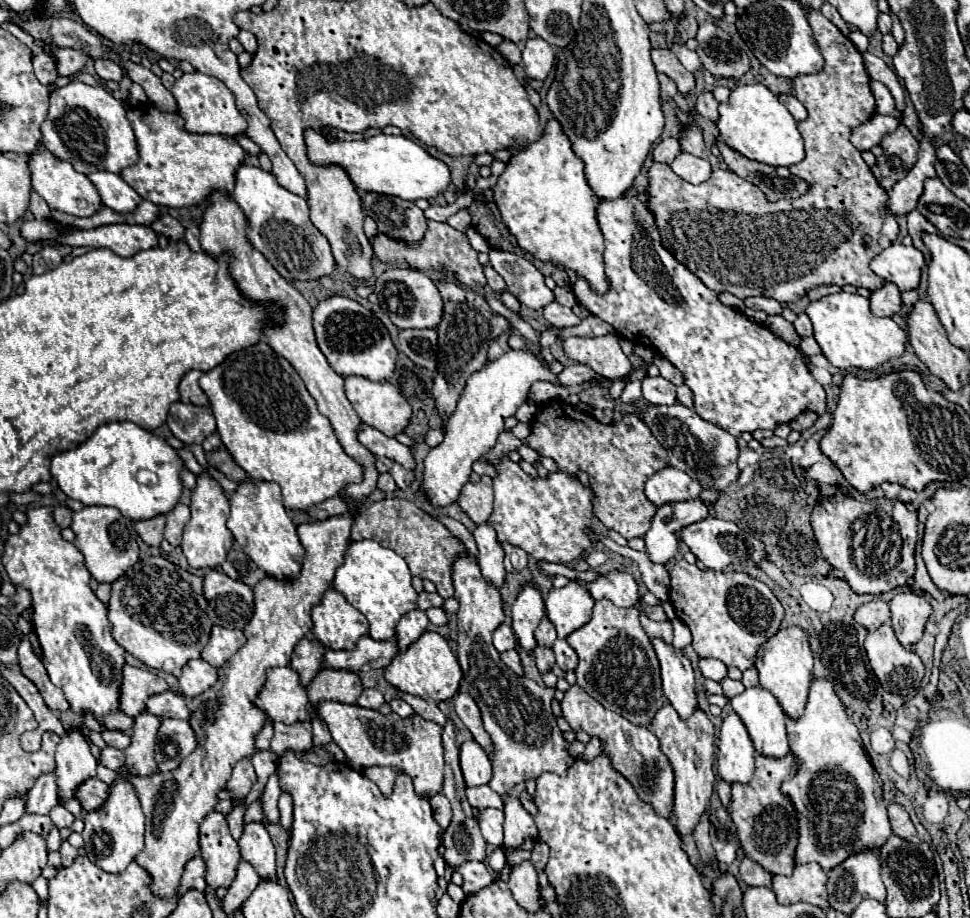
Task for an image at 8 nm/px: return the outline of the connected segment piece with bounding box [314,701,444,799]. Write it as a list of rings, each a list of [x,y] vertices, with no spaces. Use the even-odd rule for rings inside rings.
[[[320,701],[314,709],[314,717],[324,721],[332,733],[334,741],[328,743],[324,749],[332,755],[334,761],[348,761],[354,769],[368,765],[400,767],[406,775],[412,777],[416,793],[426,799],[442,791],[444,745],[440,737],[442,727],[438,723],[426,721],[416,713],[408,719],[402,719],[396,713],[382,715],[374,709],[364,709],[360,705],[346,705],[338,701]]]

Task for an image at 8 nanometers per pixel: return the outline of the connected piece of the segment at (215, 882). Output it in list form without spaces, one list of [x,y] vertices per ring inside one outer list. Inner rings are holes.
[[[210,813],[200,825],[200,849],[206,863],[206,881],[212,889],[230,887],[240,861],[238,841],[230,835],[226,817]]]

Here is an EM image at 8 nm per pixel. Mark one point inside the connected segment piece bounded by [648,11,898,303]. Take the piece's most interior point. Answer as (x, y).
(716, 229)

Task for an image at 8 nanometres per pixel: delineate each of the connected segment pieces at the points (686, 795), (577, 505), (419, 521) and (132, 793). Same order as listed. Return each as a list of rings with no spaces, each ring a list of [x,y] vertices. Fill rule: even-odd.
[[[666,703],[656,711],[656,717],[650,723],[650,731],[654,731],[662,753],[672,763],[676,829],[680,835],[690,835],[700,821],[700,815],[706,811],[710,795],[714,791],[714,725],[700,707],[696,713],[692,713],[692,717],[682,719],[676,709]]]
[[[508,457],[496,469],[500,475],[494,479],[494,513],[488,523],[496,529],[498,541],[508,541],[537,560],[557,564],[578,559],[592,545],[584,533],[594,517],[590,487],[582,487],[576,477],[562,471],[550,473],[548,479],[532,479]]]
[[[386,497],[382,501],[372,503],[364,511],[356,515],[356,521],[352,525],[352,541],[360,539],[374,539],[380,545],[396,551],[402,559],[406,559],[410,573],[428,579],[436,585],[438,595],[448,599],[454,595],[452,587],[452,561],[458,551],[462,551],[462,543],[436,519],[432,519],[428,513],[418,509],[412,501],[400,499],[400,497]]]
[[[124,765],[124,769],[118,771],[116,781],[110,785],[110,793],[104,805],[96,811],[86,813],[84,817],[82,837],[84,837],[86,857],[108,873],[124,871],[130,865],[130,861],[134,861],[134,857],[144,849],[144,813],[140,805],[140,797],[130,777],[132,773]]]

